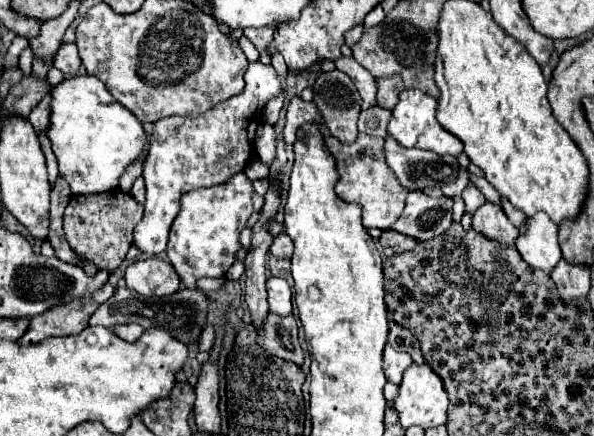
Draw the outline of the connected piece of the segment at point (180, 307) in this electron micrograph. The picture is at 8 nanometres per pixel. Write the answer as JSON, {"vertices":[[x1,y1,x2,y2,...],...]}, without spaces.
{"vertices":[[120,278,114,296,108,298,92,316,90,316,90,326,114,326,114,324,140,324,142,328,162,328,168,330,172,336,188,346,192,346,200,334,202,328,206,326,206,316,208,316,208,304,210,298,202,290,178,290,176,294,162,296,162,298,142,298,138,292,126,288,124,278]]}

